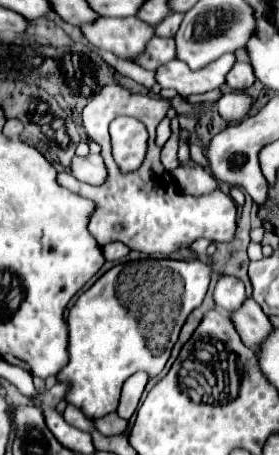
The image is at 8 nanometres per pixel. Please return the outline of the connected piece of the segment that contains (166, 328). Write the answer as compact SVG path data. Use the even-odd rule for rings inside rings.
M197 258L131 260L113 266L85 290L67 316L69 364L57 378L73 384L67 402L81 408L89 418L101 418L117 410L121 386L131 374L139 370L147 370L151 376L159 374L183 322L203 302L211 270L211 264Z

